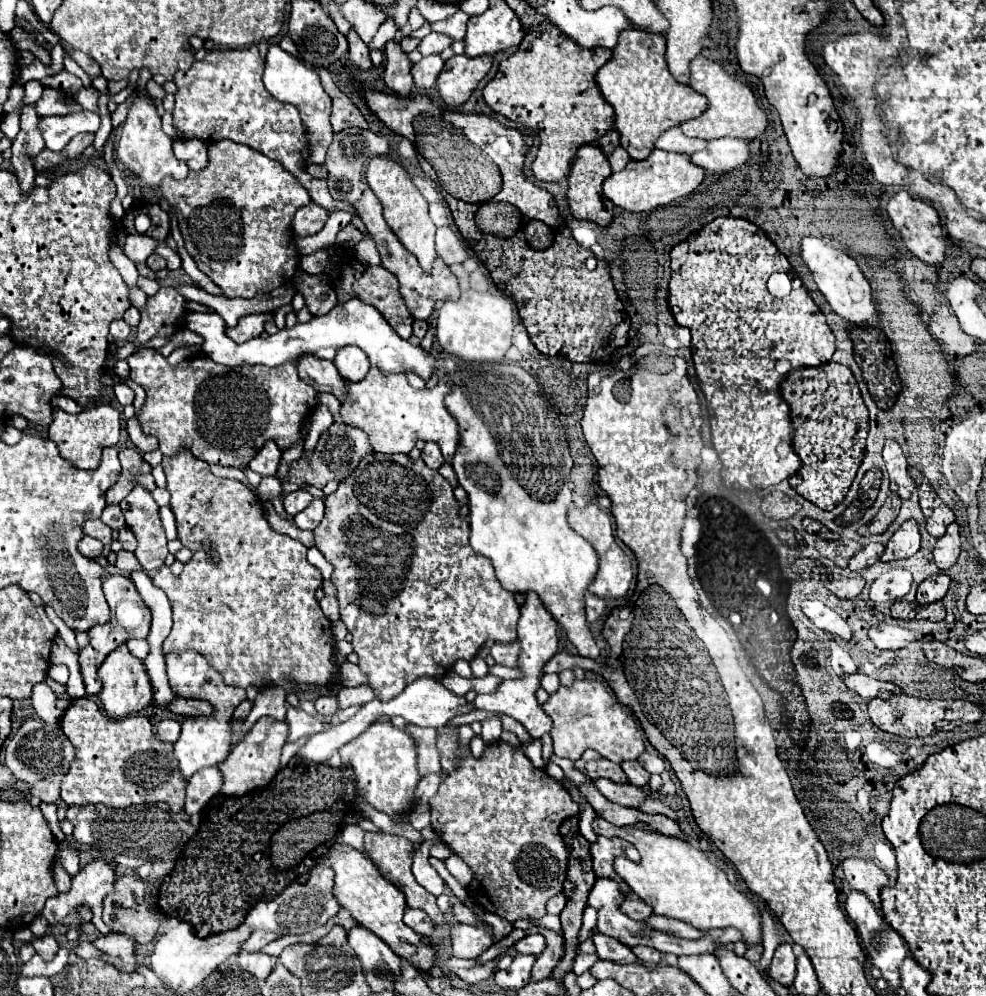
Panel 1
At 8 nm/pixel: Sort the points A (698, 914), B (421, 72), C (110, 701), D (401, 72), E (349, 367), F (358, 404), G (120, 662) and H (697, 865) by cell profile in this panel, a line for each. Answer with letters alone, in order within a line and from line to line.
A H
B
C G
D
E
F

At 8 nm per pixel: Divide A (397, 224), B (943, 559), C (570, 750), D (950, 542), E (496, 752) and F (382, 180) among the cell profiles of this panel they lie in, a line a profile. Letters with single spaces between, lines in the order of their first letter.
A F
B D
C
E

